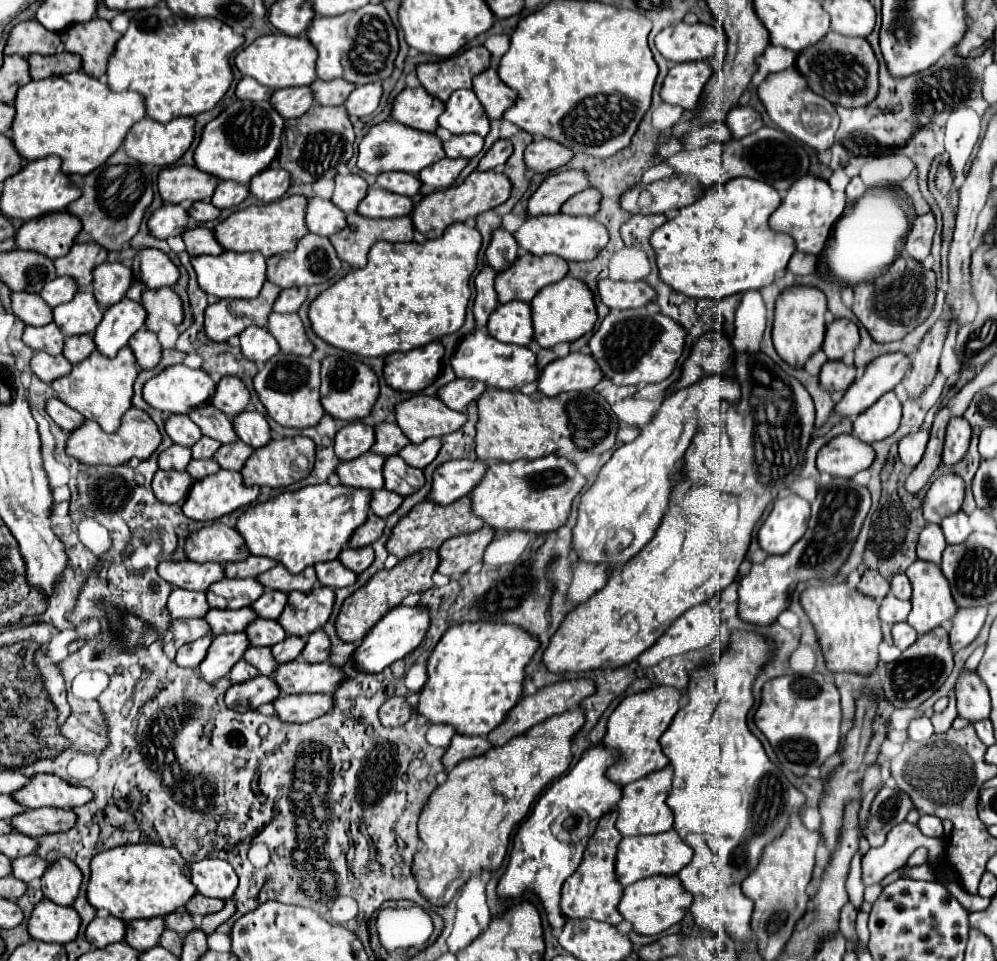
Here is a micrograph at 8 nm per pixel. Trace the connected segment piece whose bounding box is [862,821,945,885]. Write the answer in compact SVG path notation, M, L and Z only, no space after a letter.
M902 821L902 823L898 823L890 833L888 833L888 839L886 839L886 843L882 845L882 847L876 847L876 849L870 849L866 855L864 855L864 859L862 859L862 871L864 871L864 883L866 885L872 885L872 883L878 883L878 881L882 881L888 873L892 873L892 871L896 871L898 867L904 867L906 865L906 861L908 861L908 857L918 849L918 847L926 847L929 855L931 856L931 867L935 868L939 865L940 859L945 852L945 847L943 846L943 841L940 838L930 838L926 837L926 835L922 835L922 831L918 829L918 825L912 825L912 823L908 823L908 821Z

